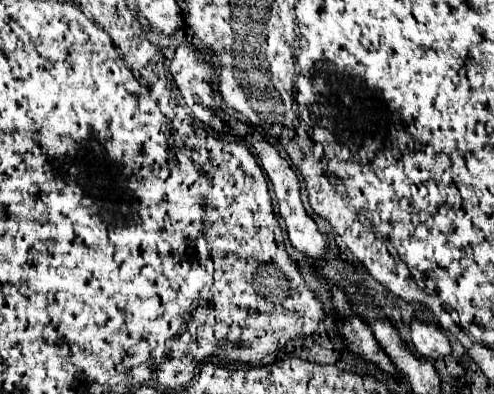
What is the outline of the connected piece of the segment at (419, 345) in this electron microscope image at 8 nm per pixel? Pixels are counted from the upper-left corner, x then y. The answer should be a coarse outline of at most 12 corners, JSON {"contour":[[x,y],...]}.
{"contour":[[414,317],[412,343],[422,357],[450,353],[448,337],[436,323]]}

